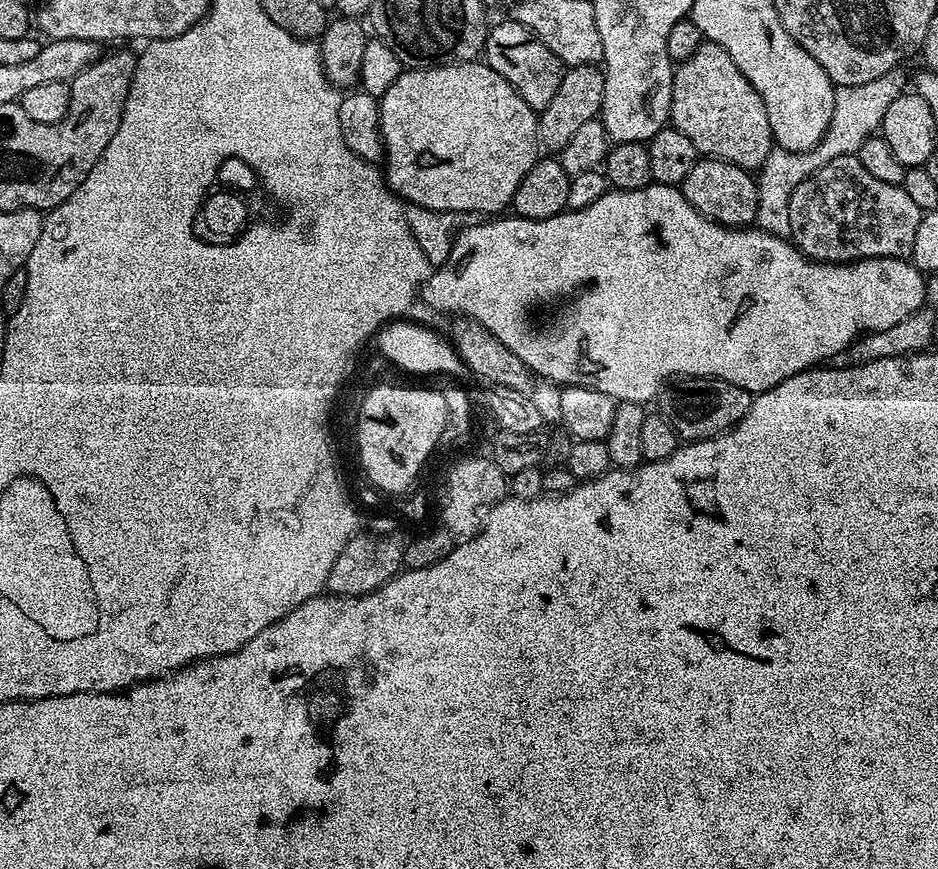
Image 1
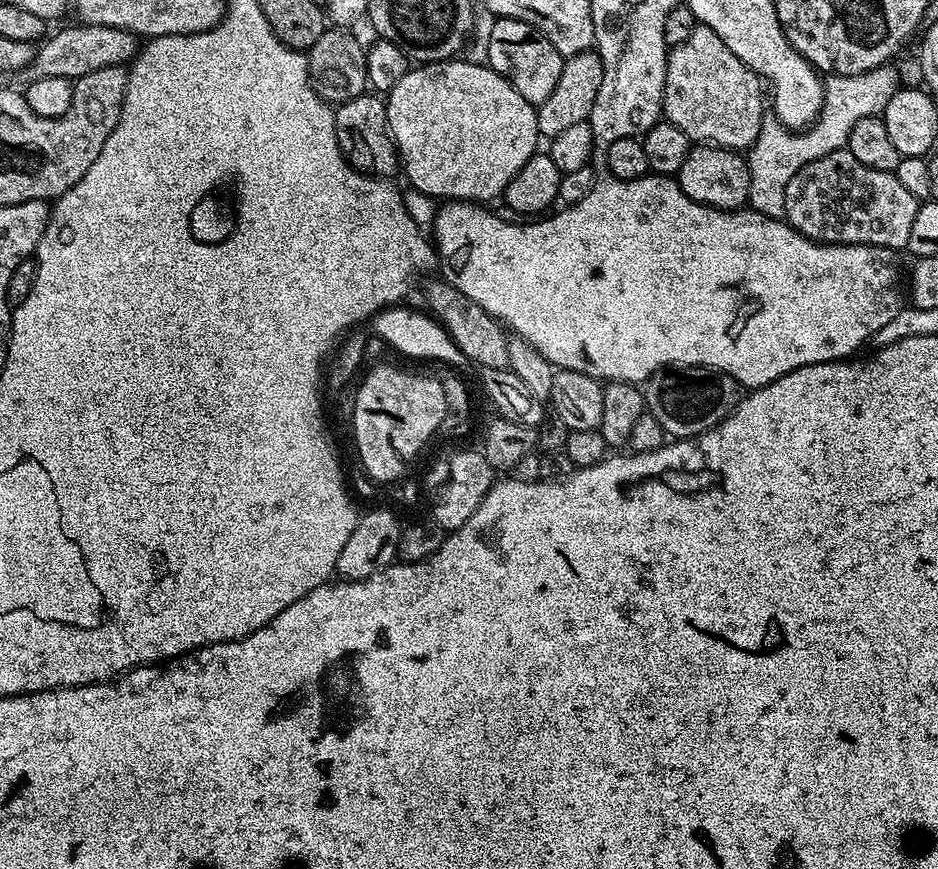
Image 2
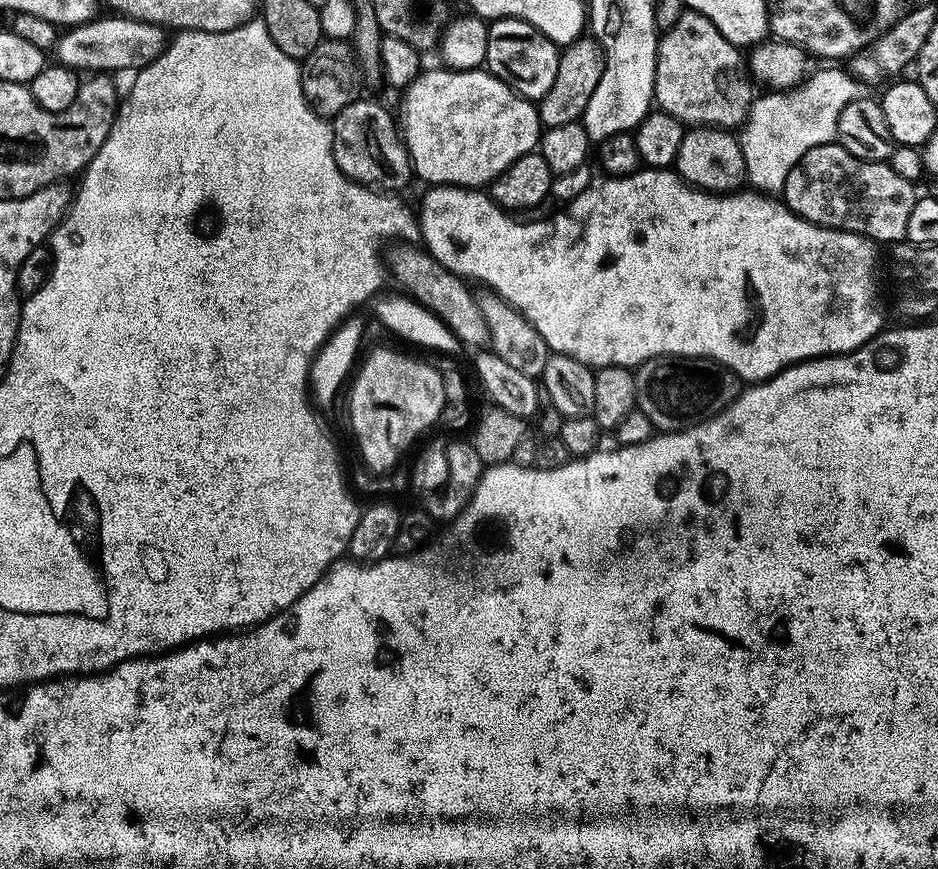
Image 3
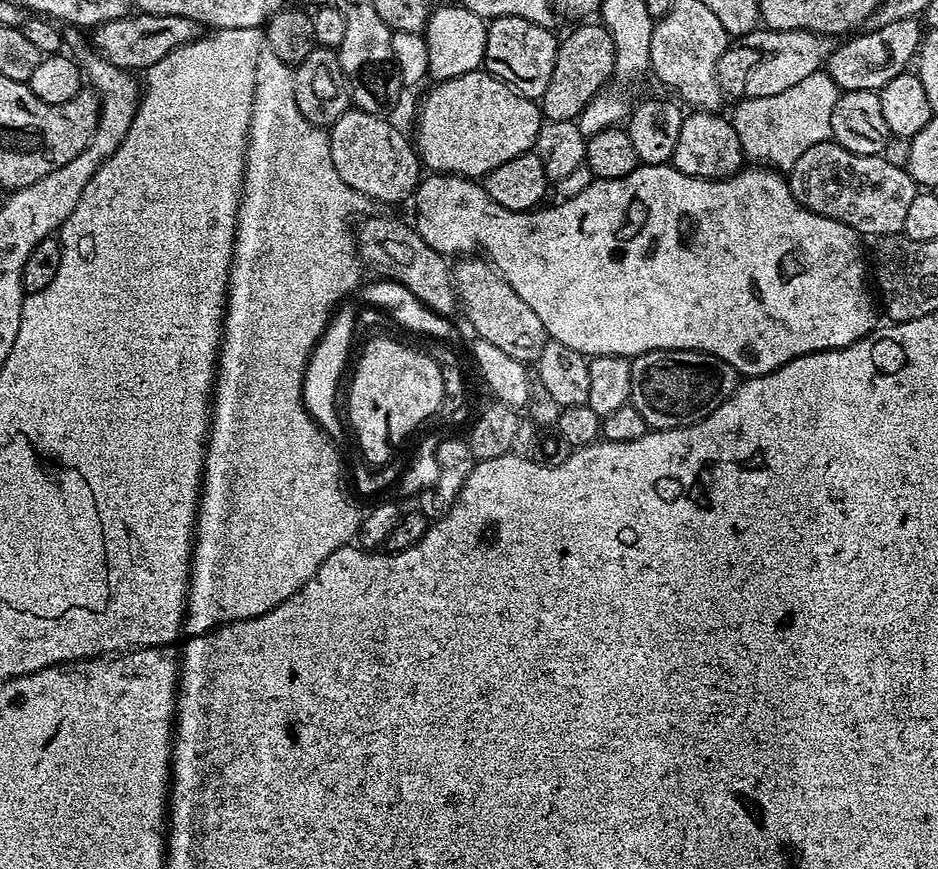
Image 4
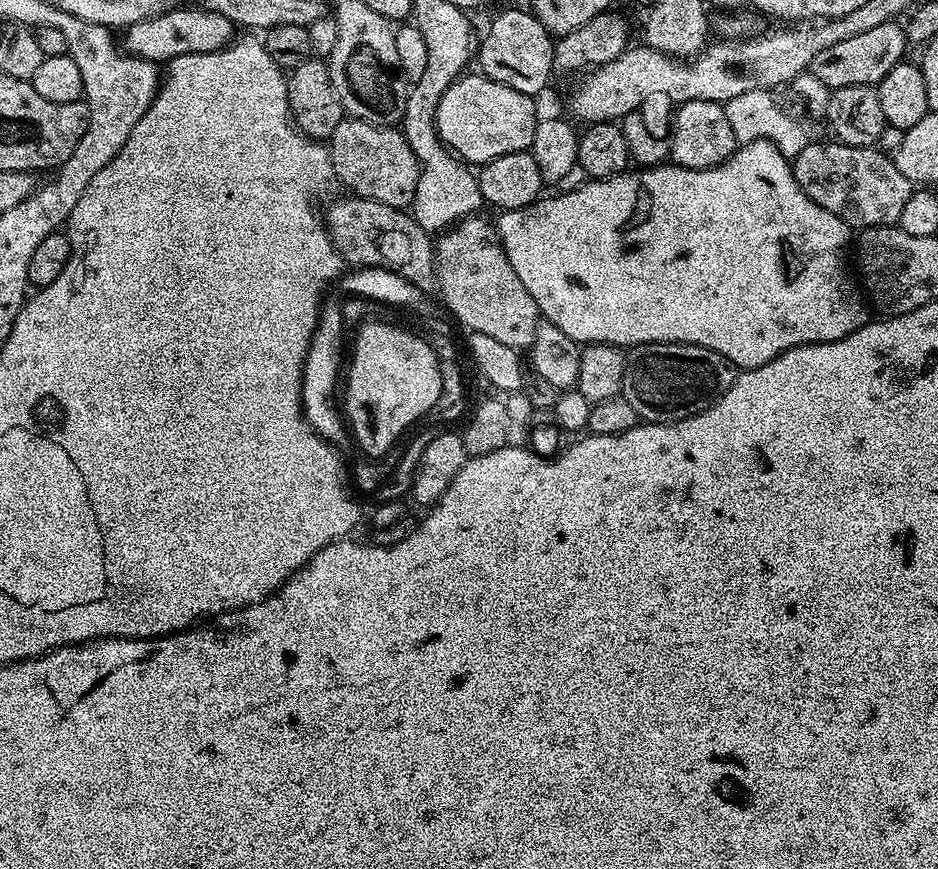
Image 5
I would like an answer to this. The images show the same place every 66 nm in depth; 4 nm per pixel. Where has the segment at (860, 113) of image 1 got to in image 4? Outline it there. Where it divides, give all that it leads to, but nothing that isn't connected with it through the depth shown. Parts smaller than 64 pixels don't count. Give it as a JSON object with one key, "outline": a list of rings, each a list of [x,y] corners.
{"outline":[[[821,70],[802,78],[798,86],[782,90],[782,94],[770,94],[770,98],[744,98],[733,112],[730,119],[742,142],[742,150],[749,161],[773,170],[787,170],[818,142],[829,139],[832,134],[830,114],[834,114],[834,102],[838,102],[841,89],[828,77],[827,71]]]}

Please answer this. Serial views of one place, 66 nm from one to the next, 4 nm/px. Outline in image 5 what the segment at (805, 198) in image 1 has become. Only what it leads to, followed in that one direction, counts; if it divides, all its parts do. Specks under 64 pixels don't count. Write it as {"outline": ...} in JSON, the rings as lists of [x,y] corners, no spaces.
{"outline":[[[809,142],[791,161],[800,189],[822,210],[838,214],[849,229],[887,228],[900,223],[902,209],[914,191],[911,180],[898,170],[889,153],[879,147],[855,148],[849,144]]]}

